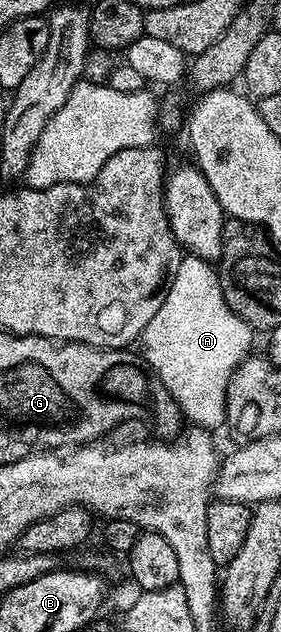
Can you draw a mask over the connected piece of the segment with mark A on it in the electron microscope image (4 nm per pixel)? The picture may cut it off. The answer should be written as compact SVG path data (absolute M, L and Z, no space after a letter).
M186 255L177 262L165 286L160 307L142 332L140 345L146 348L145 364L157 377L159 384L172 395L185 420L201 429L217 431L226 423L226 392L231 375L239 362L251 352L250 344L254 336L256 333L250 324L228 307L217 268L209 261Z

